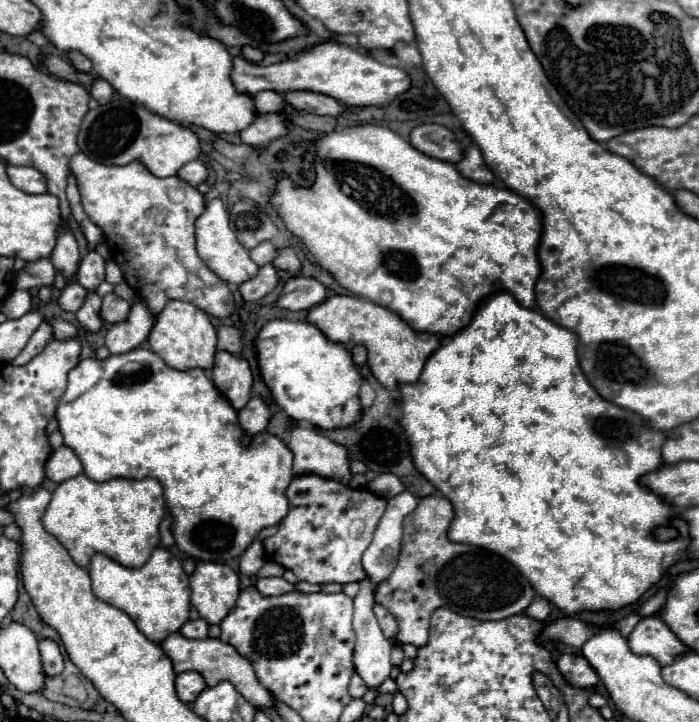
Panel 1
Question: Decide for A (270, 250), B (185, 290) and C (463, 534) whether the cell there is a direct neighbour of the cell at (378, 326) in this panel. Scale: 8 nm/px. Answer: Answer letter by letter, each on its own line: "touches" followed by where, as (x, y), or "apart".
A: apart
B: apart
C: touches (423, 367)

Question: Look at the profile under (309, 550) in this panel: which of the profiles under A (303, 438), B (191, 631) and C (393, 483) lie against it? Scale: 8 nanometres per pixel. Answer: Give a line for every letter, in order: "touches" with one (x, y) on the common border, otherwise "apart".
A: touches (330, 478)
B: apart
C: touches (374, 493)

